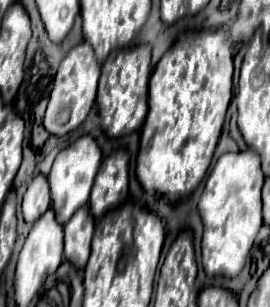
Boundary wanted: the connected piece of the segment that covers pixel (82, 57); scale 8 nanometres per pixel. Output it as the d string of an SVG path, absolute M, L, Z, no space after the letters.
M83 41L81 45L73 47L67 57L61 61L59 71L55 75L53 81L53 91L49 97L49 105L47 105L47 113L45 113L45 129L55 135L55 137L63 137L69 131L77 129L85 117L89 115L93 103L95 103L95 95L97 95L97 81L99 81L99 73L101 73L101 65L95 59L93 47Z

